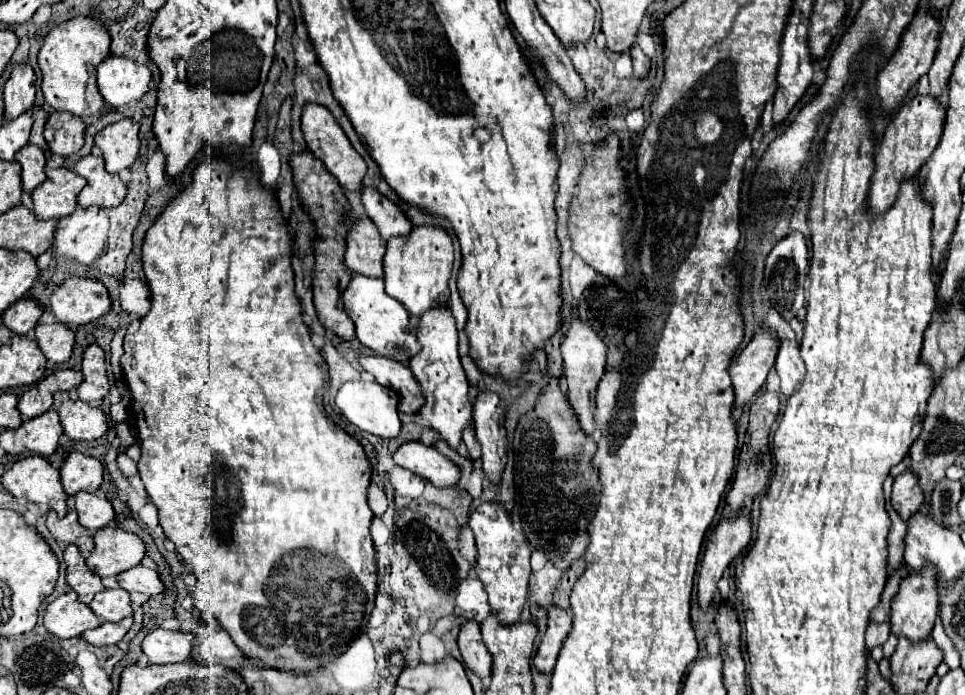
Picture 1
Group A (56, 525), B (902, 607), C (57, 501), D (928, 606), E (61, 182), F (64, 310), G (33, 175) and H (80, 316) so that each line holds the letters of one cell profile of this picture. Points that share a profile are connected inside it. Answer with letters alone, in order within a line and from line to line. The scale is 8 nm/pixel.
A
B D
C
E
F H
G

